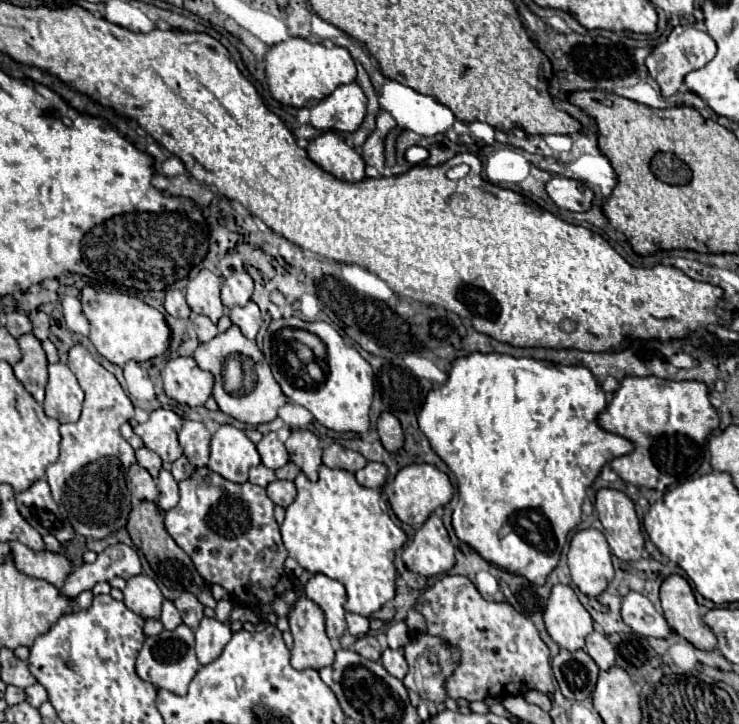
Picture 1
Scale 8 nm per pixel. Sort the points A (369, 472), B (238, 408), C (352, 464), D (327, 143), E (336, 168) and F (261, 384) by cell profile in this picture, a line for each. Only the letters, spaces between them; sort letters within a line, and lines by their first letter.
A
B F
C
D E

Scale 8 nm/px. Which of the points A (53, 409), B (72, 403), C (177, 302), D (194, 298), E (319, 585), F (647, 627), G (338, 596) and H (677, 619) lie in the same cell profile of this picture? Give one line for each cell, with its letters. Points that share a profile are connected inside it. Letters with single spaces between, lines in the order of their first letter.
A B
C
D
E G
F
H

